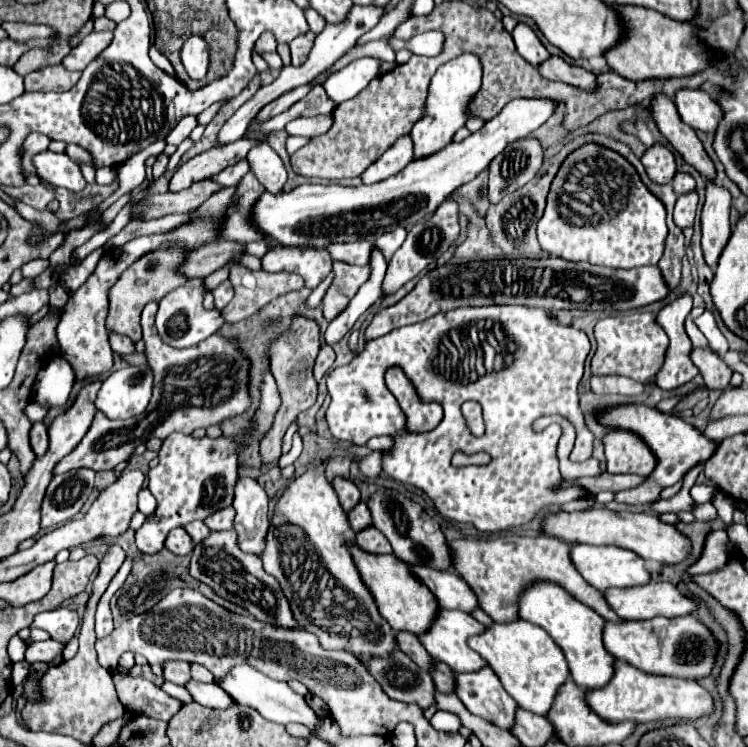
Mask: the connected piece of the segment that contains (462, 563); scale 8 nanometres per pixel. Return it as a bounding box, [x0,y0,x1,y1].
[450,536,622,624]

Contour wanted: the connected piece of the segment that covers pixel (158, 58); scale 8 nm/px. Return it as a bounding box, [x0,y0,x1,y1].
[150,46,176,78]

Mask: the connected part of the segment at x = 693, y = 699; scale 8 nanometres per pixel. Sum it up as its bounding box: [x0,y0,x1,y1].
[586,662,714,724]

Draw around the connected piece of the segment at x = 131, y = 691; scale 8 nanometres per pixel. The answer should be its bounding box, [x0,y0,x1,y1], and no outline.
[112,670,182,722]

